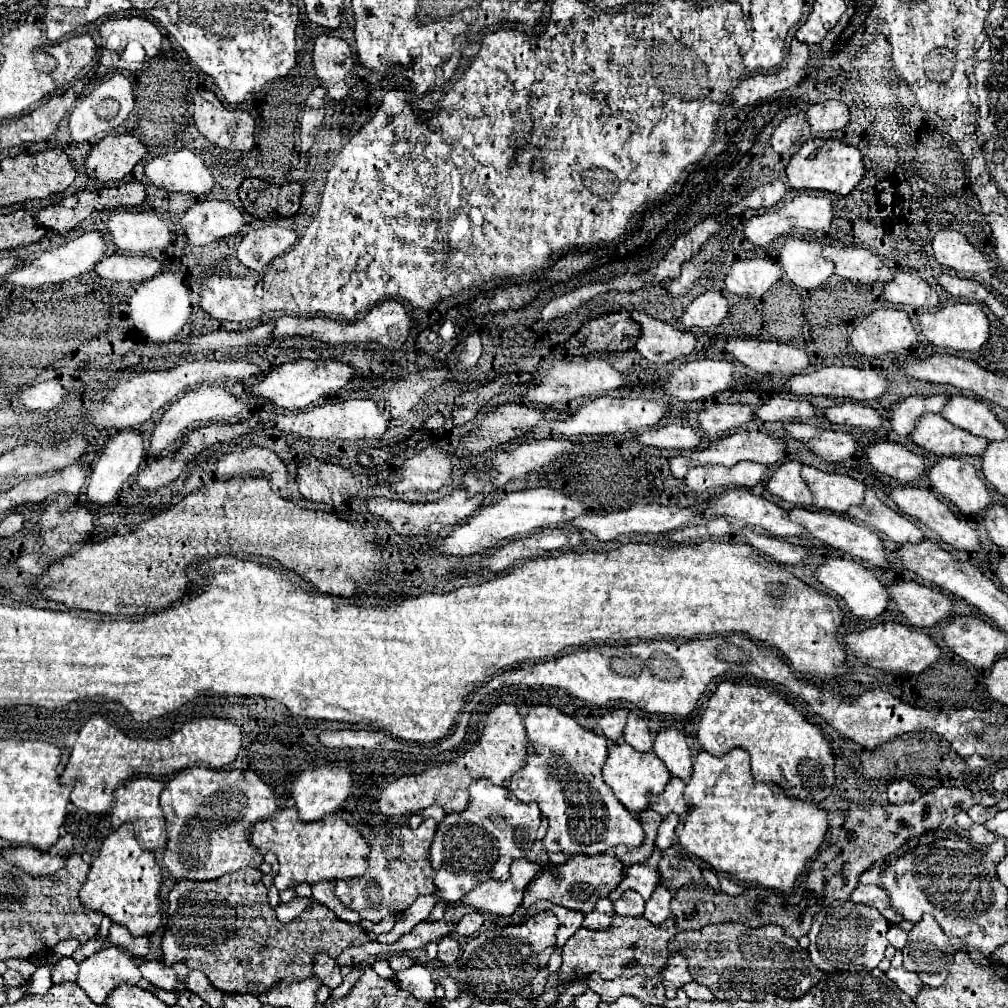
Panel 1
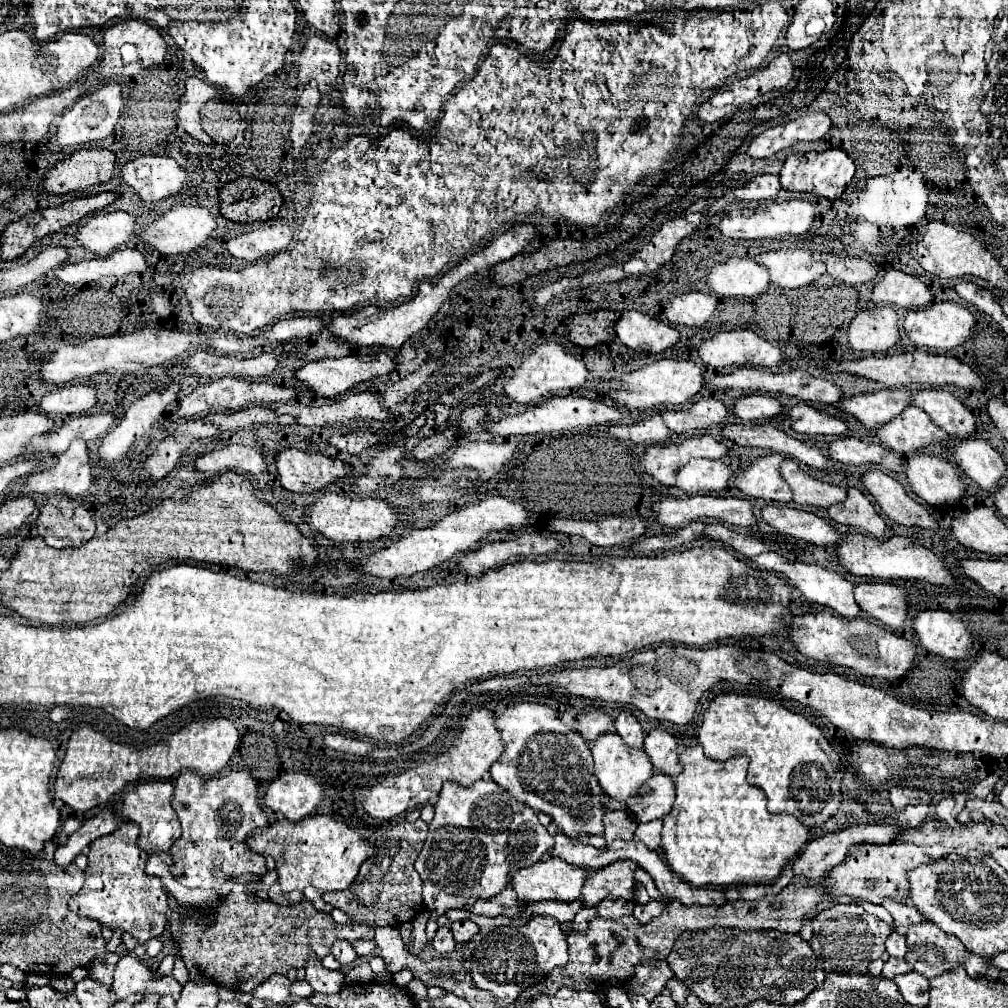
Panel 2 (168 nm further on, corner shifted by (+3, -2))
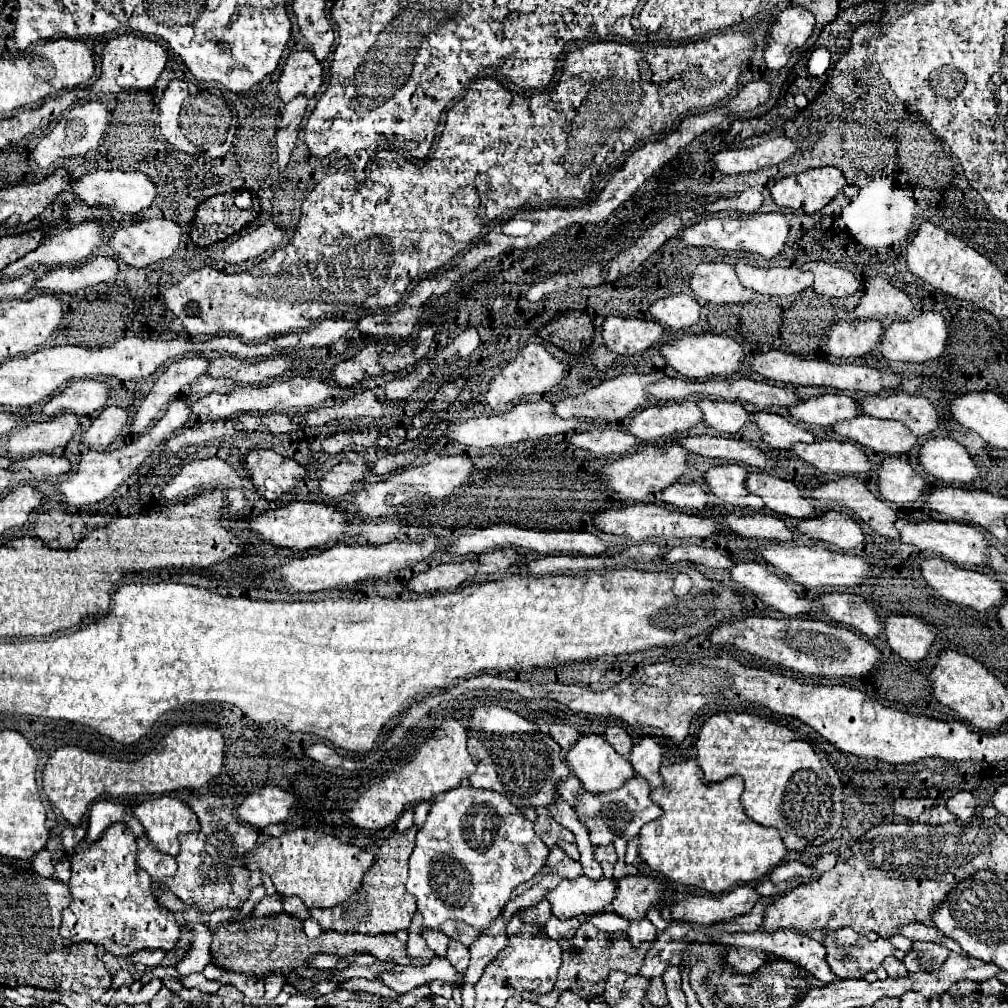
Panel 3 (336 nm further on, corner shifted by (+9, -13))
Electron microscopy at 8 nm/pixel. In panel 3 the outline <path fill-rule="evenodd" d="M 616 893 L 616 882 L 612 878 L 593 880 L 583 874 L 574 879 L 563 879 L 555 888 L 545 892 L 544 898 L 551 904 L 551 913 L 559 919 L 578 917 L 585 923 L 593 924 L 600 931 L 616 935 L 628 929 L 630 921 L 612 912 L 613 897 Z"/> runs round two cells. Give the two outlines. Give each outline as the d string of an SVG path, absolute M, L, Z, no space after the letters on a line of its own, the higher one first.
M583 874L563 879L555 888L545 892L551 913L559 919L591 916L612 908L616 882L612 878L593 880Z
M611 910L593 914L591 916L584 916L582 919L585 923L593 924L600 931L609 932L612 935L616 935L618 931L622 932L628 929L630 921L619 917Z

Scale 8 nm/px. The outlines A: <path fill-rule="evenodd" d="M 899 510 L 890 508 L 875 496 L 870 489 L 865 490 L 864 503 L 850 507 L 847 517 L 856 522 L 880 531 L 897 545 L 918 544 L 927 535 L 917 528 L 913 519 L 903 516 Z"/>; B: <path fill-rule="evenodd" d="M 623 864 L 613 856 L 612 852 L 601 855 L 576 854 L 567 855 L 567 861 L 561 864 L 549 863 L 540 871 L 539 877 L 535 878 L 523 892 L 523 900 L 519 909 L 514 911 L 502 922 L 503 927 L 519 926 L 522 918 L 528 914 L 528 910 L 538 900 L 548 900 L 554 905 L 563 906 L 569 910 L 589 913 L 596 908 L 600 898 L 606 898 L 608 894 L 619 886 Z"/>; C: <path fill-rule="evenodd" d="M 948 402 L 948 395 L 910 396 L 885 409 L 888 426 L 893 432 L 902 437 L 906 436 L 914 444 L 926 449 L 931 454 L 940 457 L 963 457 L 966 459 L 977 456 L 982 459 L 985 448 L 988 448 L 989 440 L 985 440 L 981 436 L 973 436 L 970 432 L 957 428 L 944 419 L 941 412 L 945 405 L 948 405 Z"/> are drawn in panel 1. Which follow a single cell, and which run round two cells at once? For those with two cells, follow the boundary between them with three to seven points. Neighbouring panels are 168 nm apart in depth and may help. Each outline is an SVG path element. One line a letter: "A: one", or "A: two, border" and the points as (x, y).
A: one
B: one
C: two, border (940, 414), (931, 412), (924, 414), (916, 422), (907, 437)

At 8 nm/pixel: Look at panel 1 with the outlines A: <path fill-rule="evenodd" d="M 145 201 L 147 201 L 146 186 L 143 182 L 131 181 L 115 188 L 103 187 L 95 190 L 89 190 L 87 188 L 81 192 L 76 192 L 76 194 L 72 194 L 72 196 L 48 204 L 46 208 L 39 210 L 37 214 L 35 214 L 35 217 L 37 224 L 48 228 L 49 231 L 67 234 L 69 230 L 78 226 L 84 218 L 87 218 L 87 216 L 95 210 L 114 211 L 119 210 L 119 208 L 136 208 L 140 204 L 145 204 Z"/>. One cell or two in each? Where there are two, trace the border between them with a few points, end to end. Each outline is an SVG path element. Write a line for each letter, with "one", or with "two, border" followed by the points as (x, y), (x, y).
A: one

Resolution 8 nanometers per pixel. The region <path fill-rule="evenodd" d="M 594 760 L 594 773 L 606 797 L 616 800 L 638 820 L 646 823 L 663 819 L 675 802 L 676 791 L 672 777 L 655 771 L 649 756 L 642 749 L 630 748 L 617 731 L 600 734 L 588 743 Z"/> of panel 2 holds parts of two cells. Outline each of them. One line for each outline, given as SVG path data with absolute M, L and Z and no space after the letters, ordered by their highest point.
M617 731L600 734L594 742L588 743L594 760L594 773L606 797L618 804L629 801L641 789L645 781L655 772L649 756L642 749L630 748Z
M655 771L645 781L635 796L625 801L623 808L638 820L646 823L655 819L663 819L675 802L676 791L672 777Z

